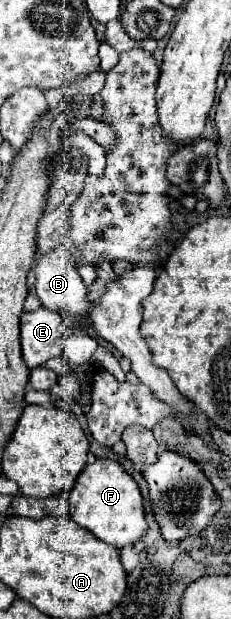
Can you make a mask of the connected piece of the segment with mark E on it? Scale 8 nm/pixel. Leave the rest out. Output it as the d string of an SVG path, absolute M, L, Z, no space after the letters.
M45 307L21 313L21 351L29 369L43 365L47 359L61 355L69 327L61 313Z

